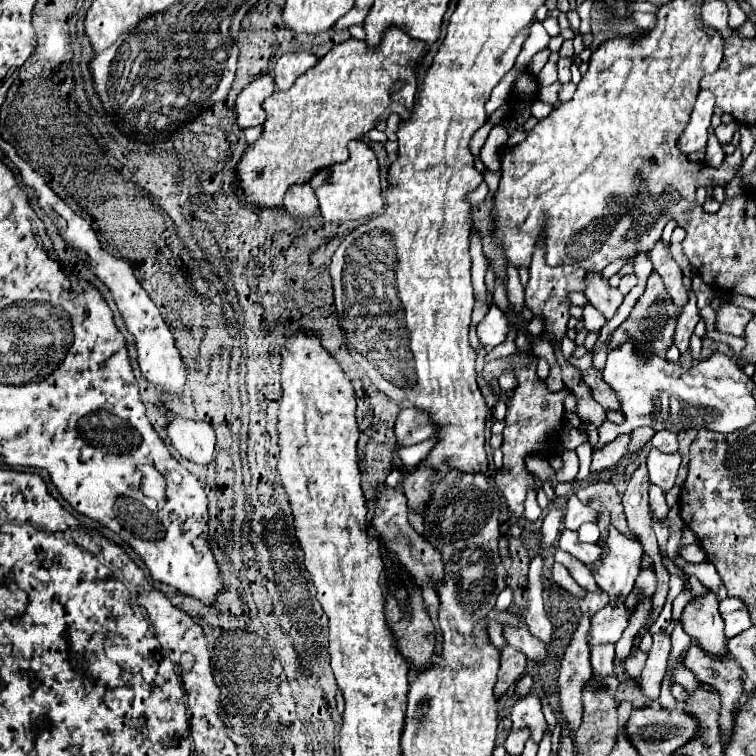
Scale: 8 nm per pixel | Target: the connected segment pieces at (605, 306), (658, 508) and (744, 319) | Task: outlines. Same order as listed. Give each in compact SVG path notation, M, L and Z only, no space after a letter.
M587 273L585 277L585 291L583 295L587 297L587 303L593 305L603 317L609 321L617 307L623 301L623 295L619 289L611 289L609 283L601 277L601 273Z
M649 483L649 505L657 513L659 521L663 521L663 517L669 513L669 507L665 503L665 493L661 491L661 487L657 487L653 483Z
M721 303L715 309L715 329L721 333L729 333L729 335L743 335L745 325L751 319L751 311L741 309L737 305L731 303Z

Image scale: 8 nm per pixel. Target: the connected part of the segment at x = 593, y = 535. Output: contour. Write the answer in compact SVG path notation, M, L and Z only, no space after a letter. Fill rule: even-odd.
M584 523L578 529L578 538L581 542L598 543L600 532L594 523Z

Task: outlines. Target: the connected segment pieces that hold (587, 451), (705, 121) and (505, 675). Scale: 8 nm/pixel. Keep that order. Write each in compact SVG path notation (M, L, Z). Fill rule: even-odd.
M589 441L581 443L581 445L577 447L577 455L579 455L579 461L581 461L581 469L579 469L577 479L579 479L579 481L583 481L583 479L587 479L587 475L591 473L591 471L589 471L589 465L591 465L591 455L593 455L591 443L589 443Z
M699 91L695 109L691 113L691 121L679 137L681 153L689 155L689 153L695 153L707 145L707 129L711 123L713 107L715 107L713 93L711 91Z
M505 645L501 649L501 667L499 667L497 683L493 687L495 697L505 695L507 689L519 681L523 669L525 669L525 655L521 651L513 649L511 645Z

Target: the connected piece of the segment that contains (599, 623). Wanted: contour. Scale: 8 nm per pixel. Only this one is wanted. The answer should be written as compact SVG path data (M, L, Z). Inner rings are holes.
M621 603L619 607L605 605L597 615L591 617L591 629L589 629L589 645L607 645L607 643L617 643L621 639L621 633L627 627L629 615L633 611Z

